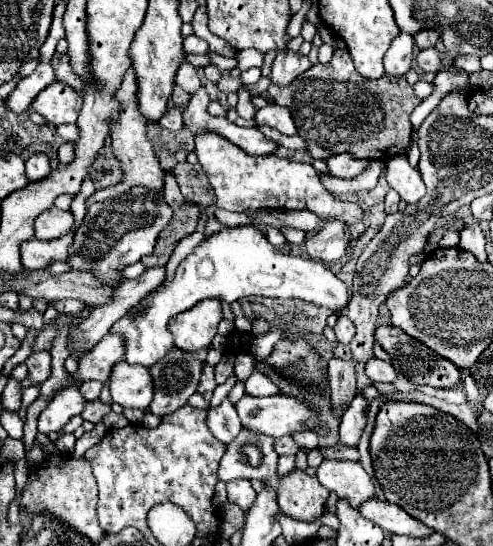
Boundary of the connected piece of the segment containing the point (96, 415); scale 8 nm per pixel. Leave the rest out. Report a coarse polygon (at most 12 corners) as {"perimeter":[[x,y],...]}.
{"perimeter":[[100,400],[86,402],[90,422],[100,422],[110,412],[110,406]]}

